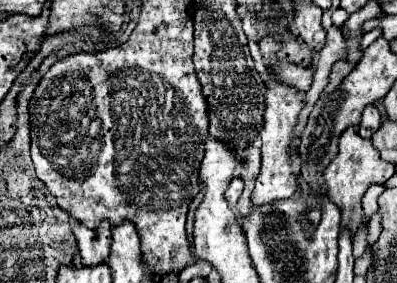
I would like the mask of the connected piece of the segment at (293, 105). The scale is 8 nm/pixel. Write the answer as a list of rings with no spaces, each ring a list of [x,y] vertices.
[[[263,76],[263,80],[265,80],[265,84],[271,82],[273,86],[269,86],[269,90],[265,94],[267,108],[265,108],[265,122],[263,122],[263,130],[261,130],[263,166],[261,166],[261,174],[257,176],[253,196],[251,196],[255,206],[265,204],[265,202],[273,202],[273,200],[281,200],[281,198],[289,198],[295,194],[297,174],[293,172],[293,168],[289,164],[289,146],[293,146],[291,132],[297,122],[297,114],[301,112],[301,106],[303,106],[303,98],[295,96],[299,90],[277,82],[273,76]]]

